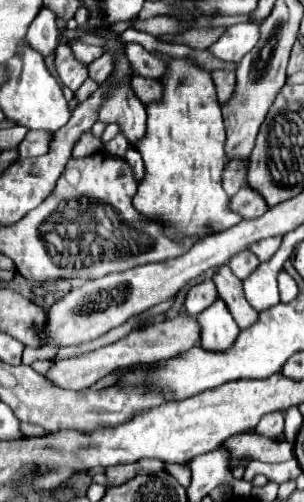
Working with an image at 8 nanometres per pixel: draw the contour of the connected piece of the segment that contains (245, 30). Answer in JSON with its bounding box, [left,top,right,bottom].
[208,24,258,62]

